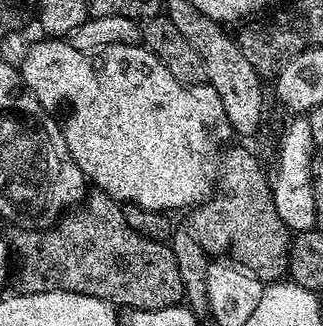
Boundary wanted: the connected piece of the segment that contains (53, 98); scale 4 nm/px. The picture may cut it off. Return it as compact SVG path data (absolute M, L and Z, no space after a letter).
M49 37L44 41L48 42L34 43L25 52L24 63L19 63L22 85L45 108L63 102L68 105L72 115L63 119L64 139L70 156L95 189L121 204L133 202L161 212L187 211L212 197L218 159L234 138L230 120L226 120L226 108L222 108L222 100L212 86L185 86L143 44L107 46L88 53L78 51L67 40Z

